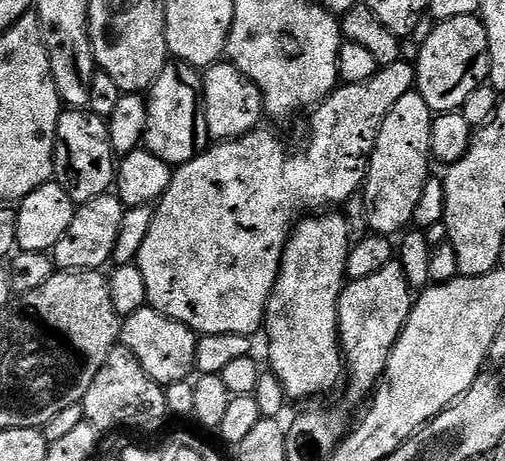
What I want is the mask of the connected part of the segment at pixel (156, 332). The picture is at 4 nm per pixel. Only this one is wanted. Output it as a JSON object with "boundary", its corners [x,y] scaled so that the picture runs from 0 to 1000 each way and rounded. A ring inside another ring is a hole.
{"boundary":[[[289,662],[275,679],[246,685],[240,705],[238,751],[257,761],[291,809],[321,839],[341,842],[341,831],[358,831],[386,805],[386,757],[392,729],[372,709],[345,692],[333,692],[305,666]]]}

